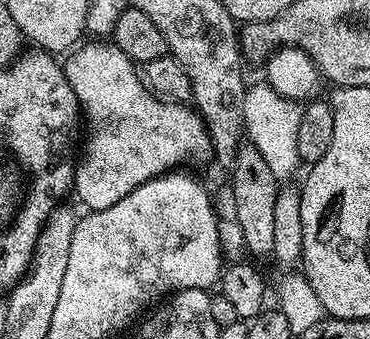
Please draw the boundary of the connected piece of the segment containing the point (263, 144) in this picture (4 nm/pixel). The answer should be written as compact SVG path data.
M249 85L244 91L244 129L247 141L266 160L266 168L278 180L288 180L302 163L298 156L298 120L302 106L287 93L275 90L272 86Z

